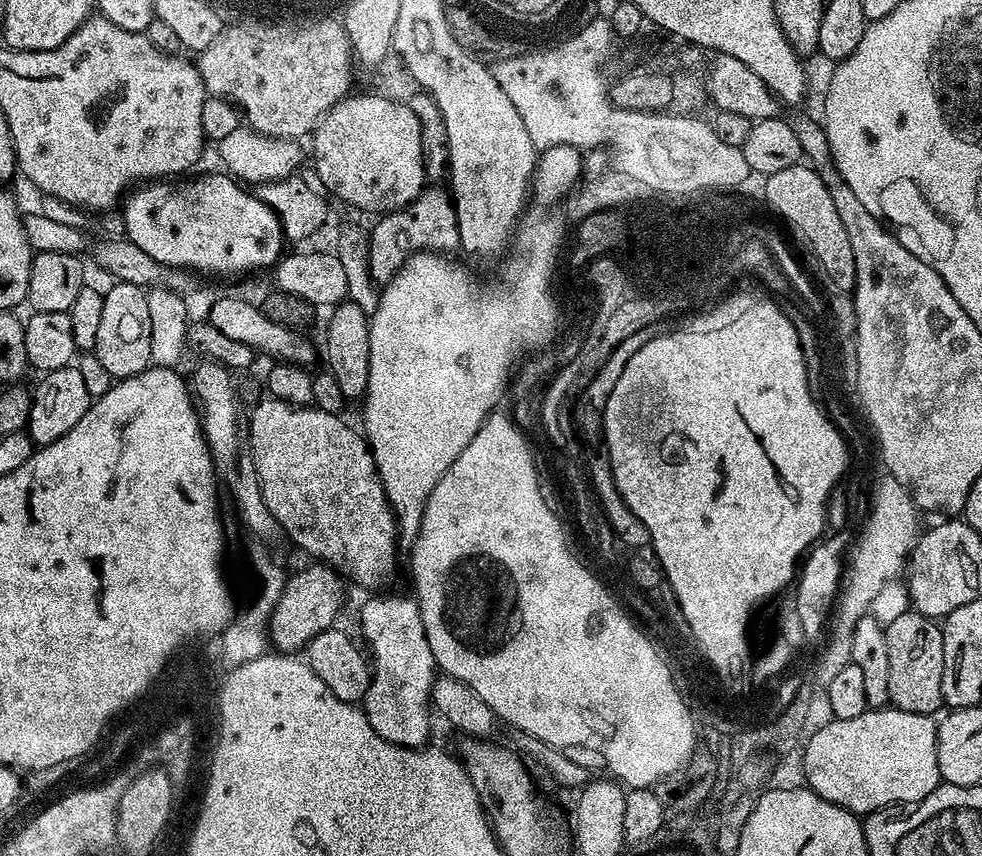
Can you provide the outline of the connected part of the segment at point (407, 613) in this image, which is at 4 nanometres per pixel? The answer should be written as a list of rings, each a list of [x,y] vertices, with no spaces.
[[[411,595],[376,596],[365,602],[360,612],[360,628],[364,631],[366,648],[368,643],[372,670],[372,685],[362,701],[364,715],[386,742],[403,748],[423,749],[432,732],[438,667],[427,642],[420,605]]]

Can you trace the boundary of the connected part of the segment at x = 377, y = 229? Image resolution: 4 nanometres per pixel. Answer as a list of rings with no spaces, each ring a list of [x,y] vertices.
[[[439,185],[425,187],[418,198],[397,212],[381,215],[371,234],[368,234],[368,265],[371,276],[378,284],[387,284],[414,252],[435,251],[452,254],[460,248],[456,208],[449,191]]]

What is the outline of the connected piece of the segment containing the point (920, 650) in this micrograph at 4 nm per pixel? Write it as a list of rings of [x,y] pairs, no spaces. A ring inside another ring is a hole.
[[[919,610],[898,614],[894,622],[886,625],[886,650],[890,653],[890,690],[888,698],[893,708],[901,708],[914,714],[932,716],[942,708],[942,674],[944,673],[944,630],[933,617],[923,616]]]

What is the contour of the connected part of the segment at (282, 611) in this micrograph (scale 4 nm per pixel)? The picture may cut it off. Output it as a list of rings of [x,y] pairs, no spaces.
[[[316,562],[300,571],[293,571],[284,585],[270,625],[270,640],[280,654],[296,654],[309,640],[337,623],[336,615],[344,604],[344,584],[341,573],[331,566]]]

